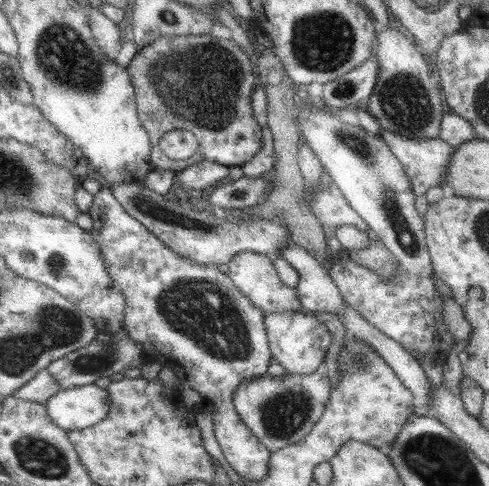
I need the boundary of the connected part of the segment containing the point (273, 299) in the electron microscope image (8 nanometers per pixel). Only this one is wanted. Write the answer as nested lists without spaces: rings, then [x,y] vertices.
[[[254,251],[241,252],[230,261],[228,267],[229,277],[234,281],[234,284],[243,291],[243,294],[251,298],[266,315],[275,312],[303,312],[299,291],[282,282],[278,269],[269,256]]]

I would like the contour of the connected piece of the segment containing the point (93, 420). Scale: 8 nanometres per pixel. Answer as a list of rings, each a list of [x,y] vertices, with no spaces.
[[[96,383],[61,389],[46,402],[51,419],[61,428],[73,431],[101,423],[111,410],[111,393]]]

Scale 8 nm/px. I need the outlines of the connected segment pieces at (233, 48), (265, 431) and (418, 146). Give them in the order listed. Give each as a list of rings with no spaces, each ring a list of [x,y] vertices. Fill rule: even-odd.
[[[211,33],[197,36],[162,36],[140,50],[128,70],[136,88],[139,118],[150,133],[153,143],[151,162],[155,168],[179,172],[203,160],[213,160],[225,166],[243,166],[262,150],[263,130],[255,120],[251,106],[251,94],[255,86],[259,85],[256,62],[250,50],[242,49],[232,39],[217,38]],[[177,129],[190,130],[199,139],[200,150],[197,157],[173,160],[161,150],[163,135]]]
[[[319,372],[308,376],[285,374],[282,377],[266,375],[256,380],[246,381],[235,393],[235,408],[243,422],[258,436],[270,451],[285,448],[307,438],[313,427],[327,410],[331,400],[331,380]]]
[[[380,127],[379,136],[382,137],[387,146],[402,161],[403,168],[405,168],[405,172],[411,177],[415,194],[418,197],[427,194],[427,190],[433,188],[433,186],[441,187],[441,182],[447,178],[447,170],[449,170],[451,158],[455,154],[455,147],[453,145],[439,137],[421,140],[419,138],[407,138],[407,136],[401,136],[397,132],[391,132],[391,130],[385,130],[382,127]]]

